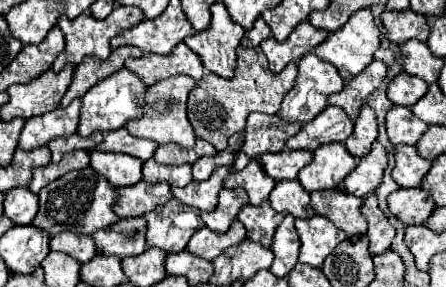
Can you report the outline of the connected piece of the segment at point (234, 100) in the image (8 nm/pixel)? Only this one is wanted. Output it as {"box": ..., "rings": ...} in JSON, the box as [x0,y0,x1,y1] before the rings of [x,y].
{"box":[187,47,297,151],"rings":[[[237,47],[237,67],[235,77],[225,81],[217,75],[205,75],[195,91],[189,95],[187,101],[187,113],[189,123],[199,139],[209,141],[217,151],[227,147],[227,139],[235,133],[241,133],[245,129],[245,119],[253,111],[263,111],[275,115],[281,109],[281,101],[287,95],[287,91],[293,87],[297,77],[297,65],[289,63],[279,75],[271,73],[267,67],[267,59],[259,47],[247,49]]]}

